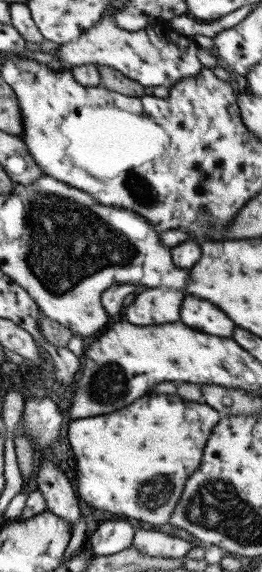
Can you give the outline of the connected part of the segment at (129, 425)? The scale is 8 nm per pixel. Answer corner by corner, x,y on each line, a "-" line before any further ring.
147,393
129,403
125,409
118,408
111,413
70,420
67,441
75,462
72,482
77,499
93,509
113,515
124,515
149,525
165,525
182,495
185,480
199,466
205,442
219,416
207,404
183,401
176,393

